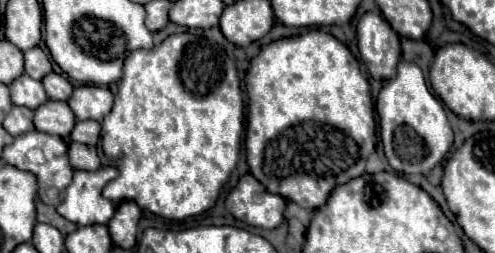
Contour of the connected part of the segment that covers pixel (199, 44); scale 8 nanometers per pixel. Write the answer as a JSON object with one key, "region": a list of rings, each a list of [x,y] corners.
{"region":[[[193,32],[173,34],[167,40],[163,40],[163,44],[155,50],[135,50],[125,60],[123,78],[119,82],[119,92],[115,94],[115,104],[101,122],[101,140],[99,140],[101,164],[115,166],[119,170],[119,176],[103,188],[103,196],[107,196],[107,200],[111,200],[113,204],[119,204],[123,200],[135,200],[143,210],[163,216],[167,220],[183,220],[189,216],[197,216],[197,214],[209,210],[217,202],[217,196],[219,196],[223,184],[229,180],[233,168],[237,166],[241,132],[243,132],[243,100],[241,100],[241,90],[239,90],[239,76],[237,76],[235,62],[225,54],[225,50],[221,50],[217,44],[211,44],[203,36],[193,34]]]}

